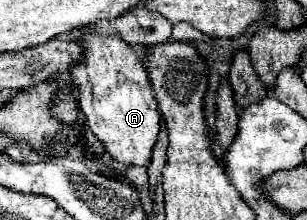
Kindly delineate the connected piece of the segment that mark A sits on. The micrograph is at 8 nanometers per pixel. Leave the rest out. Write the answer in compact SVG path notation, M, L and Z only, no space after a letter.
M87 34L81 48L85 54L83 64L75 64L71 68L71 80L79 88L79 108L87 118L87 126L103 142L105 152L113 160L121 164L147 166L159 134L161 112L153 98L141 56L119 36L99 38L97 34Z

